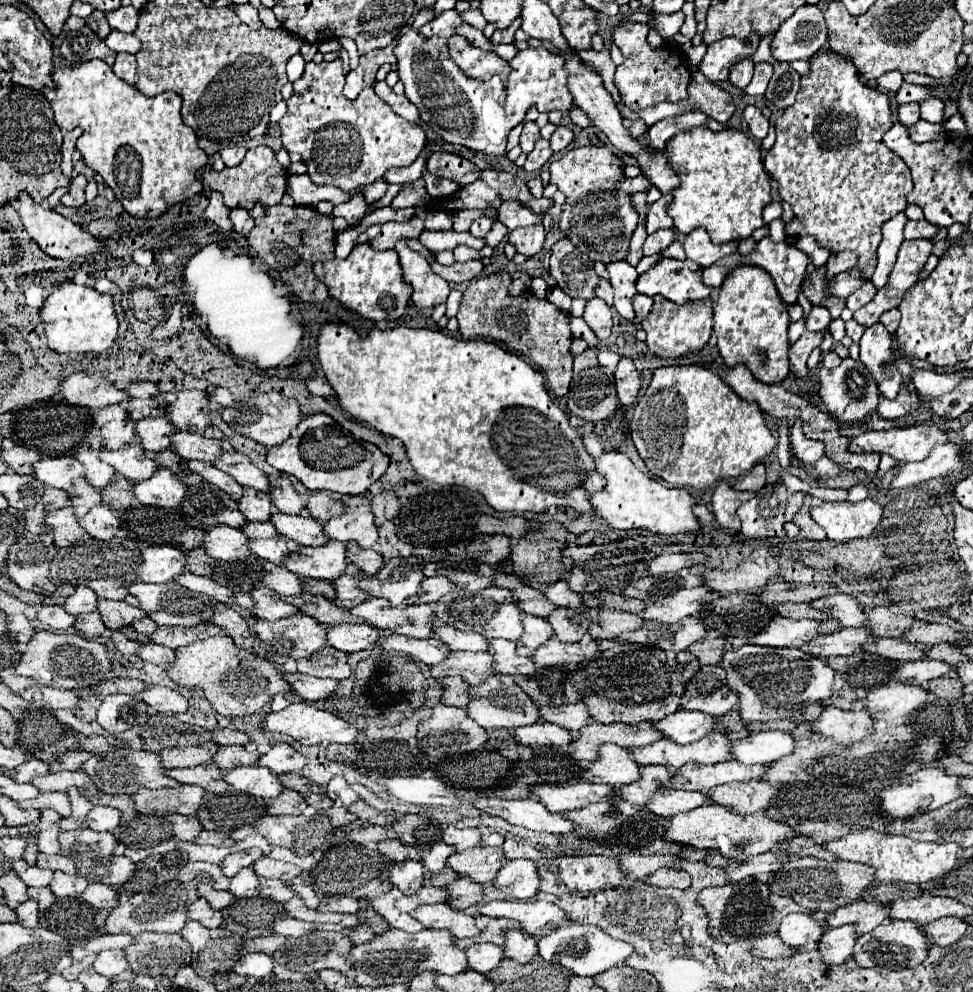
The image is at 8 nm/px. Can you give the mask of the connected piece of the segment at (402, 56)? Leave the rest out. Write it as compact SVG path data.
M444 11L422 29L408 31L396 45L398 75L406 87L406 97L418 107L420 119L428 127L438 129L438 135L446 143L464 145L482 155L502 157L506 155L508 133L524 121L530 107L536 107L540 113L570 111L576 107L566 83L564 59L560 55L554 55L544 47L528 47L512 59L512 73L508 79L474 81L450 59L448 39L452 35L466 37L474 47L494 51L484 33L468 25L456 11Z

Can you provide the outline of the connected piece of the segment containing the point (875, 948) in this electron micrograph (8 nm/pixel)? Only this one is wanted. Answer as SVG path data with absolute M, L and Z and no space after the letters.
M882 921L878 929L858 937L858 945L854 945L854 961L862 967L888 967L888 969L906 969L916 967L926 959L930 943L926 941L926 935L920 931L920 925L912 921Z

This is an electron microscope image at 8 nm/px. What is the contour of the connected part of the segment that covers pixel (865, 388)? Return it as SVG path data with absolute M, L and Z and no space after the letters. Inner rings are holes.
M844 359L836 369L820 369L820 399L824 403L824 411L832 415L840 423L864 423L866 417L876 413L878 407L878 387L872 379L870 371L854 359Z

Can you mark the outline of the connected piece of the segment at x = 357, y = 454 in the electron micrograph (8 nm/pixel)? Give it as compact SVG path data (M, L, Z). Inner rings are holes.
M324 413L306 415L286 441L268 449L266 461L278 471L294 475L306 489L360 495L384 475L390 459L376 445L358 441L338 427L340 425Z

